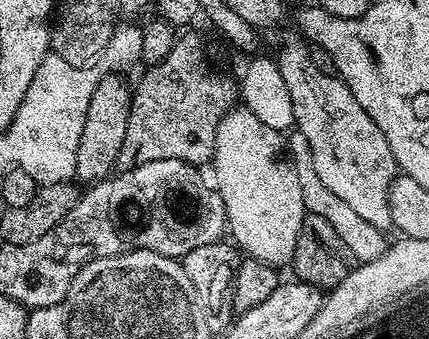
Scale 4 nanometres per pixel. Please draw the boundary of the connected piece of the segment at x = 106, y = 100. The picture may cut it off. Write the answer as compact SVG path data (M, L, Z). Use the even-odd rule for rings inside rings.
M113 74L106 78L105 75L98 77L97 87L91 92L91 104L87 104L83 136L79 136L79 148L75 156L75 178L78 183L101 182L114 173L117 157L123 148L123 136L127 136L132 99L131 86L123 79Z

